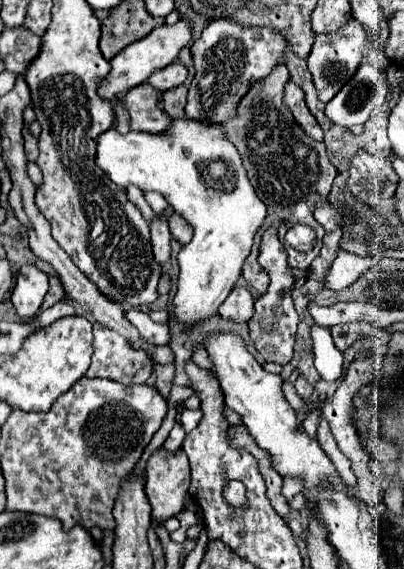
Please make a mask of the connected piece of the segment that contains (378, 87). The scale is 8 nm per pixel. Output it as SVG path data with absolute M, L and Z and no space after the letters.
M363 63L355 77L325 105L325 117L339 127L361 125L377 103L387 97L387 77L381 69Z

